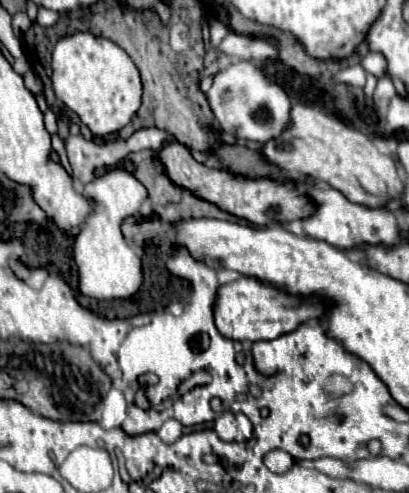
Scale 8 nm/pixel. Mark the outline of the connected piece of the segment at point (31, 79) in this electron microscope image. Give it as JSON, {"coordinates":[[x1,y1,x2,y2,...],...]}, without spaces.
{"coordinates":[[27,71,23,79,25,79,25,87,29,91,33,91,35,95,43,95,43,83,41,83,41,79,33,71]]}

